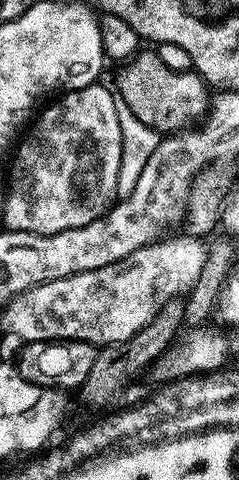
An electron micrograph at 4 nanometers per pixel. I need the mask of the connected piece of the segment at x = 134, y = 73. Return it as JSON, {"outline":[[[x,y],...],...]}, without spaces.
{"outline":[[[140,50],[122,65],[119,77],[113,83],[118,99],[145,126],[154,128],[160,134],[174,134],[184,129],[189,120],[196,120],[206,113],[209,107],[209,88],[198,72],[174,72],[161,62],[158,51]]]}

